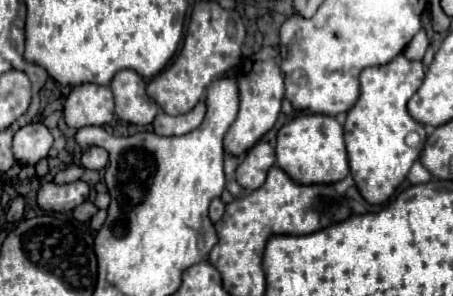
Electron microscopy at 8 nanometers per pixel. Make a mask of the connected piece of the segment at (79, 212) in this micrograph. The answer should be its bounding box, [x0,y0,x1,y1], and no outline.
[74,200,98,222]

